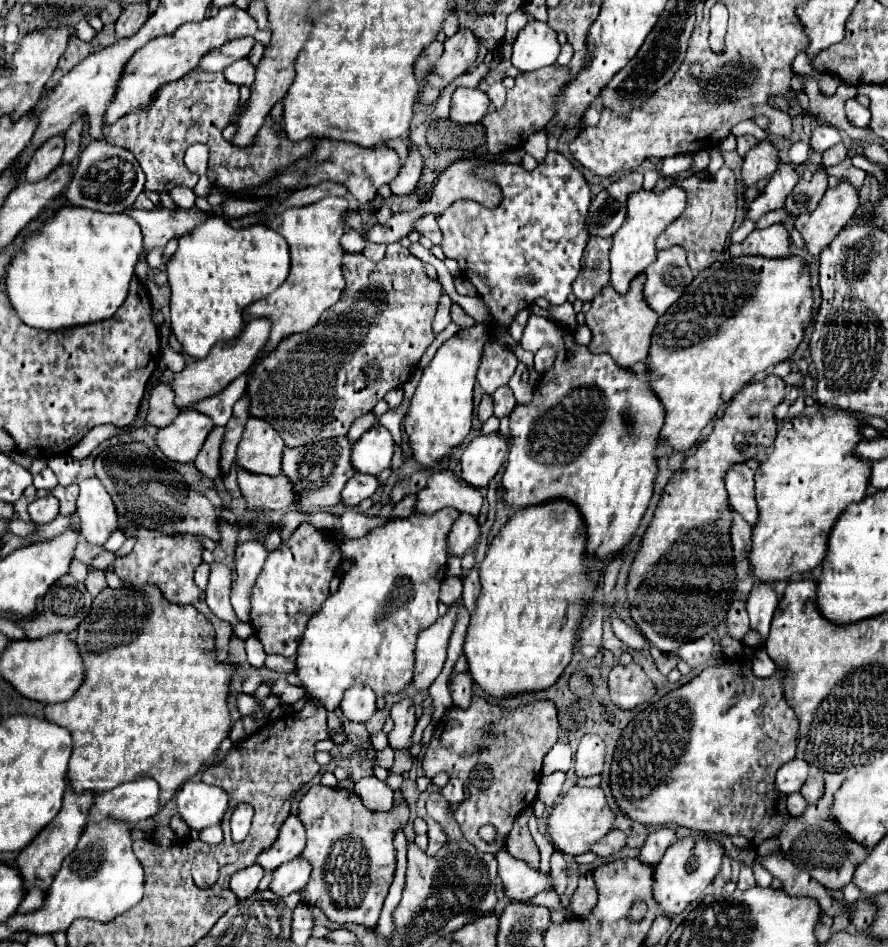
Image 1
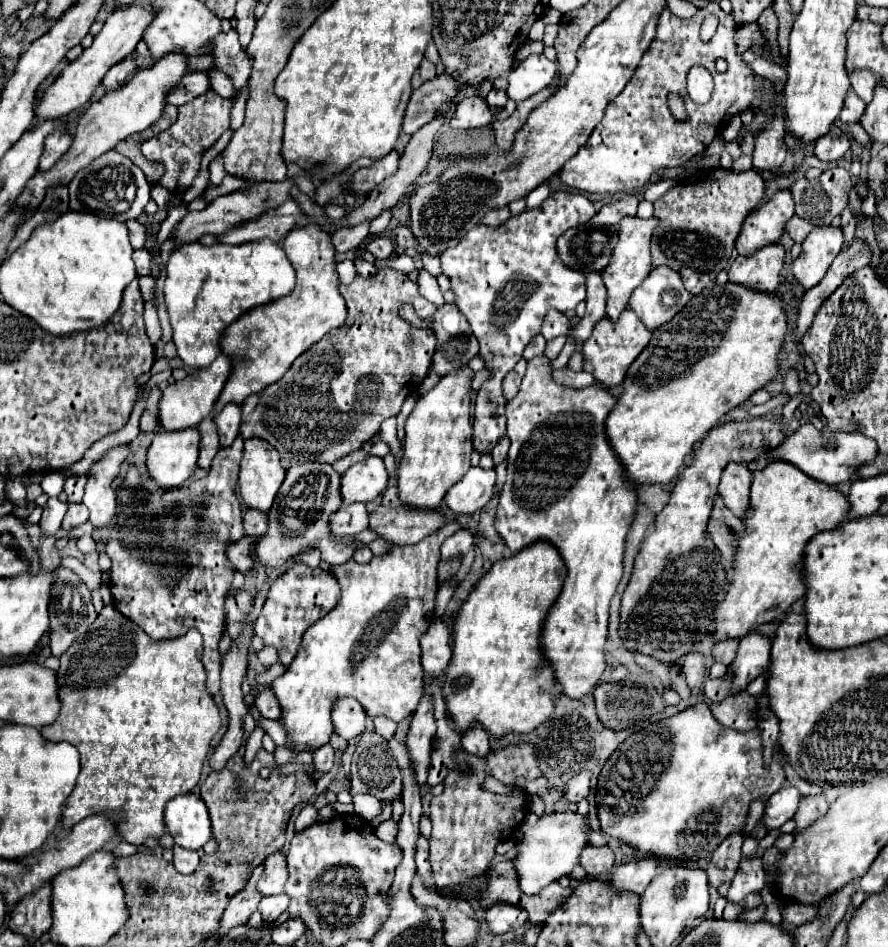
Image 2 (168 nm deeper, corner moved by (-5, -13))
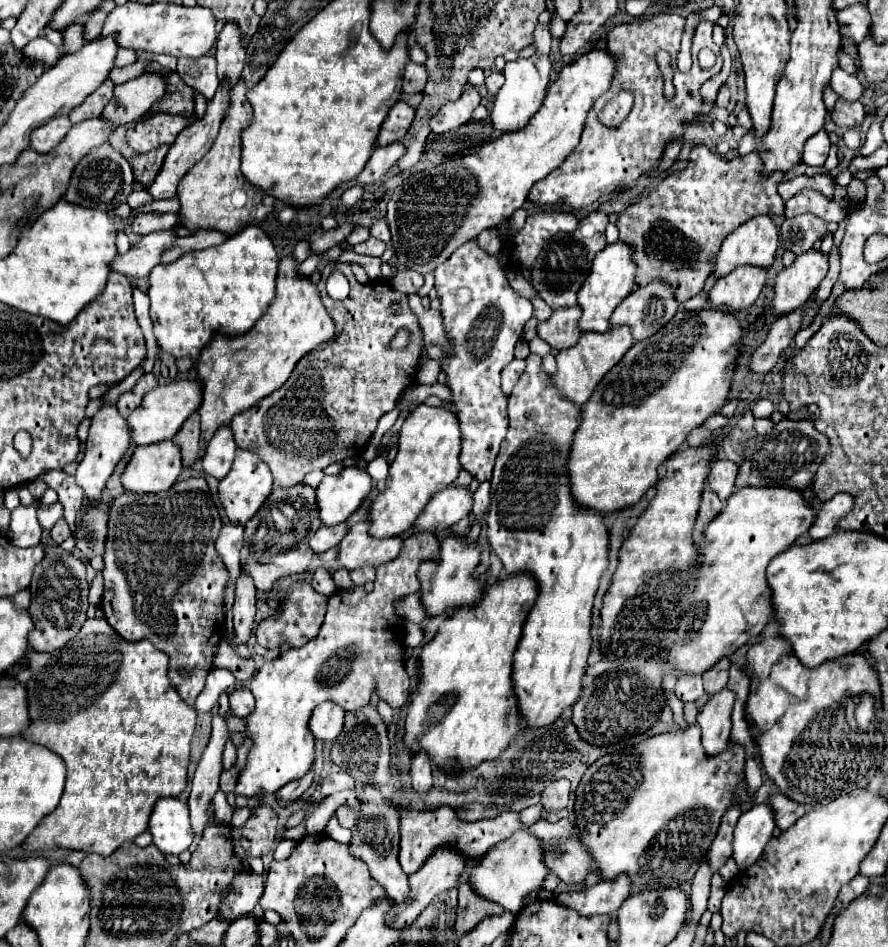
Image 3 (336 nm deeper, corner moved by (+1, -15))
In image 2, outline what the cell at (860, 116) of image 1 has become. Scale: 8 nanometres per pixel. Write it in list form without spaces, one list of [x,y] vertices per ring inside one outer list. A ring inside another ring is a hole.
[[[851,91],[845,99],[845,107],[841,111],[841,121],[847,125],[859,125],[859,117],[863,115],[865,103]]]

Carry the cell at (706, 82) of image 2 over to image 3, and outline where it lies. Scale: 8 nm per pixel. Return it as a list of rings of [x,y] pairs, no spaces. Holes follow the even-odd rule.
[[[725,44],[721,46],[721,56],[723,58],[721,71],[715,77],[707,80],[700,89],[701,96],[713,107],[716,106],[715,97],[717,97],[719,88],[726,82],[731,72],[732,59]]]

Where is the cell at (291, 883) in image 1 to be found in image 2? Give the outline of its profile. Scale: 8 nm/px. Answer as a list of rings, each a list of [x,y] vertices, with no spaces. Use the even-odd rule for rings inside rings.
[[[271,895],[271,897],[263,897],[259,903],[259,911],[263,915],[263,921],[273,921],[277,919],[285,909],[287,909],[289,901],[287,895]]]

